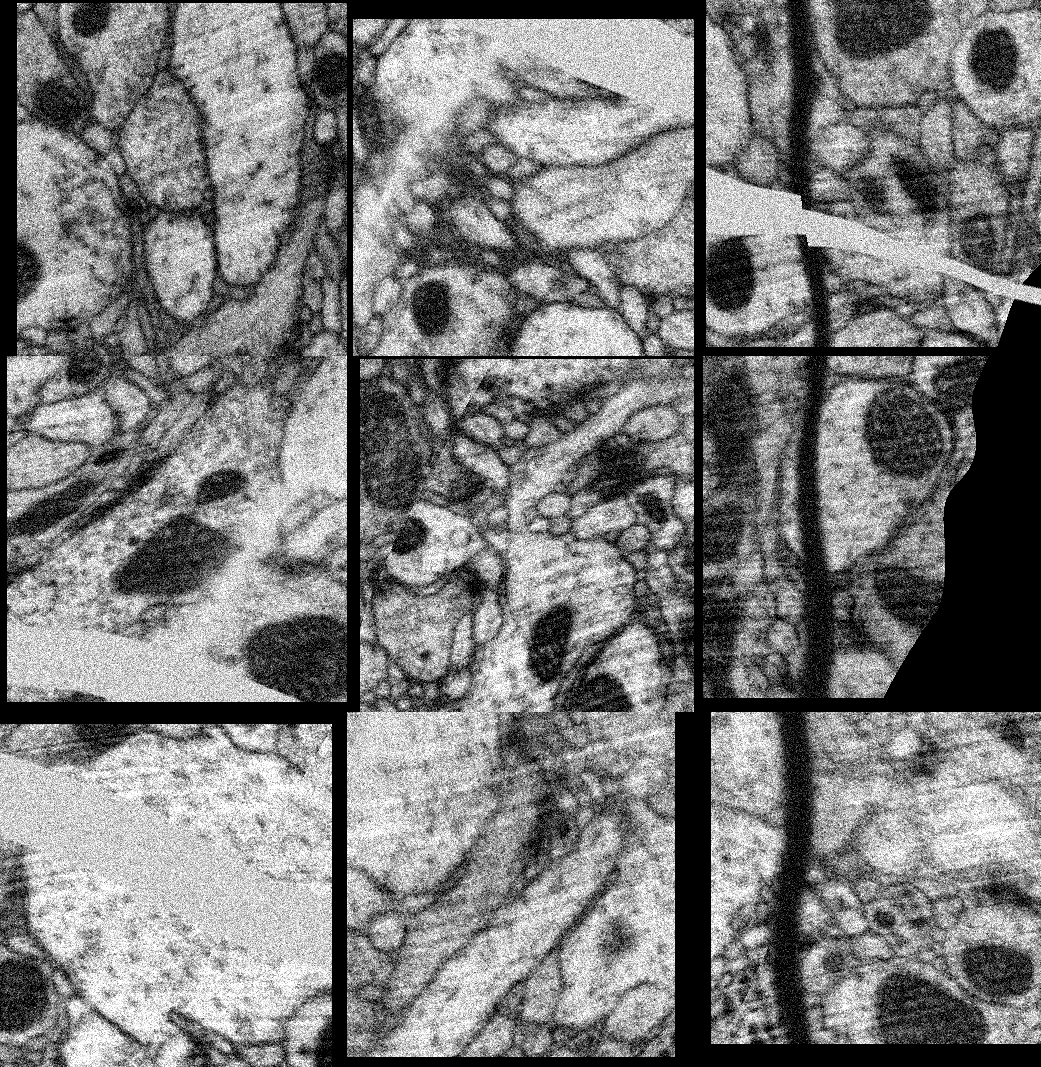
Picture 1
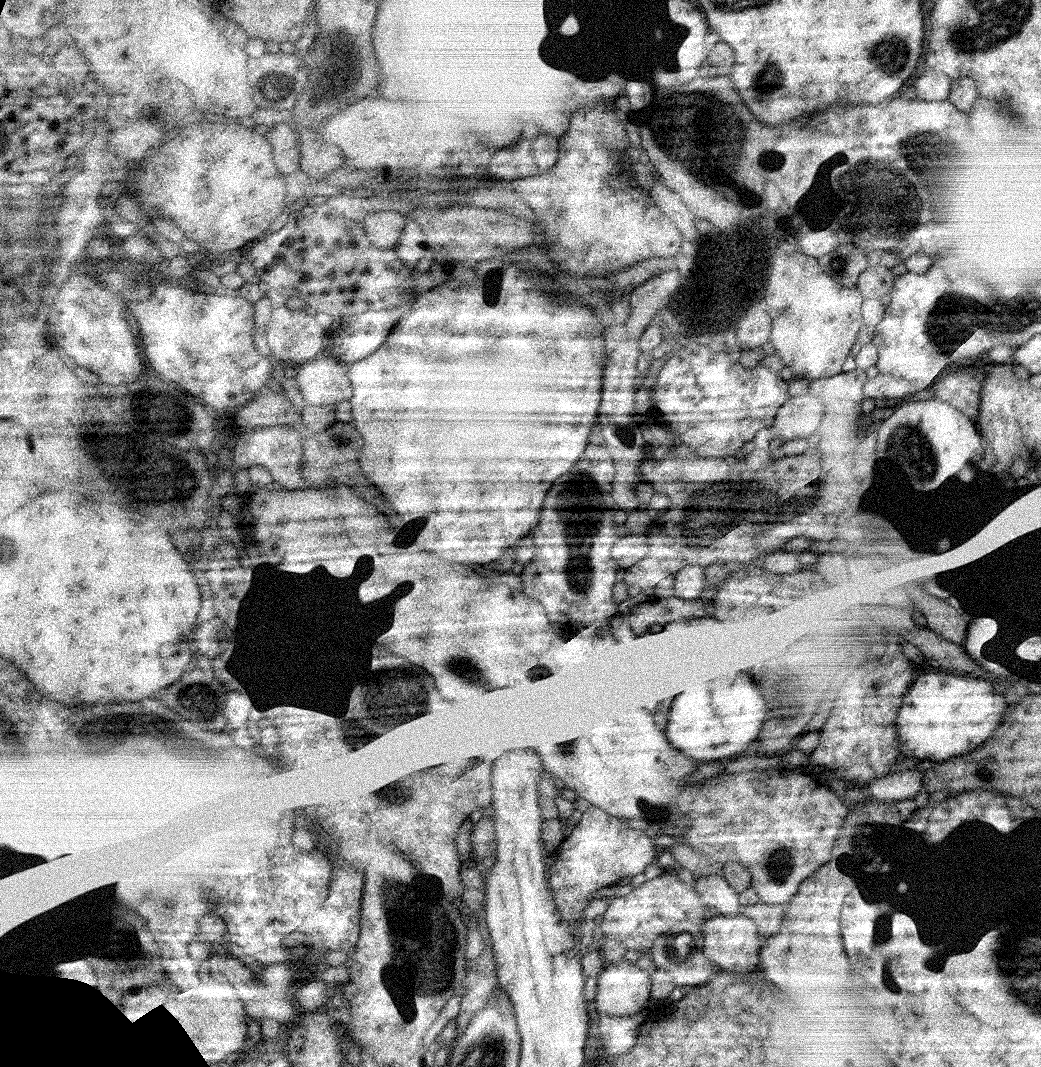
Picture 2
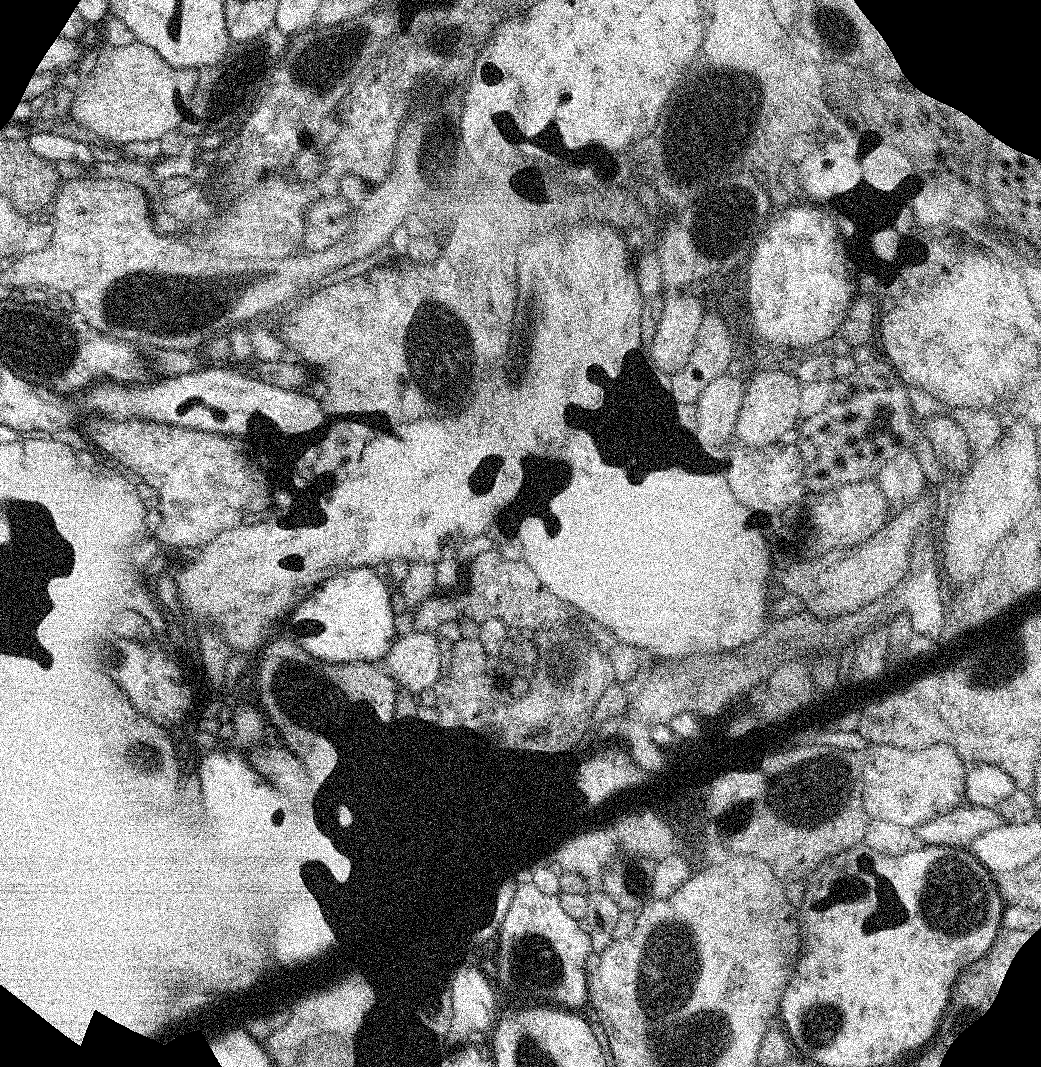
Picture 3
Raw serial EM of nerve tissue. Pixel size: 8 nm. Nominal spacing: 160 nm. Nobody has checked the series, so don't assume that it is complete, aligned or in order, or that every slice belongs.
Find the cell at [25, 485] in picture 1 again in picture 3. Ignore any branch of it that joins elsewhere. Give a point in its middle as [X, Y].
[127, 97]

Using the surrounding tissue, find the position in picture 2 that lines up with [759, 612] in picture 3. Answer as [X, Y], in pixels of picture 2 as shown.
[508, 297]

